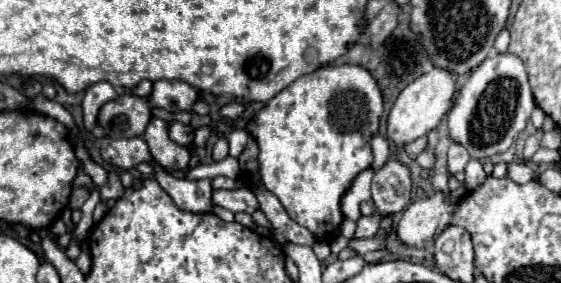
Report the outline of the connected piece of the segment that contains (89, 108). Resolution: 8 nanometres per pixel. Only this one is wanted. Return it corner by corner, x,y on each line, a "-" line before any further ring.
100,81
92,87
86,89
84,101
82,101
82,109
84,109
84,129
92,131
94,123
96,123
96,113
100,111
100,105
116,99
120,93
106,81

